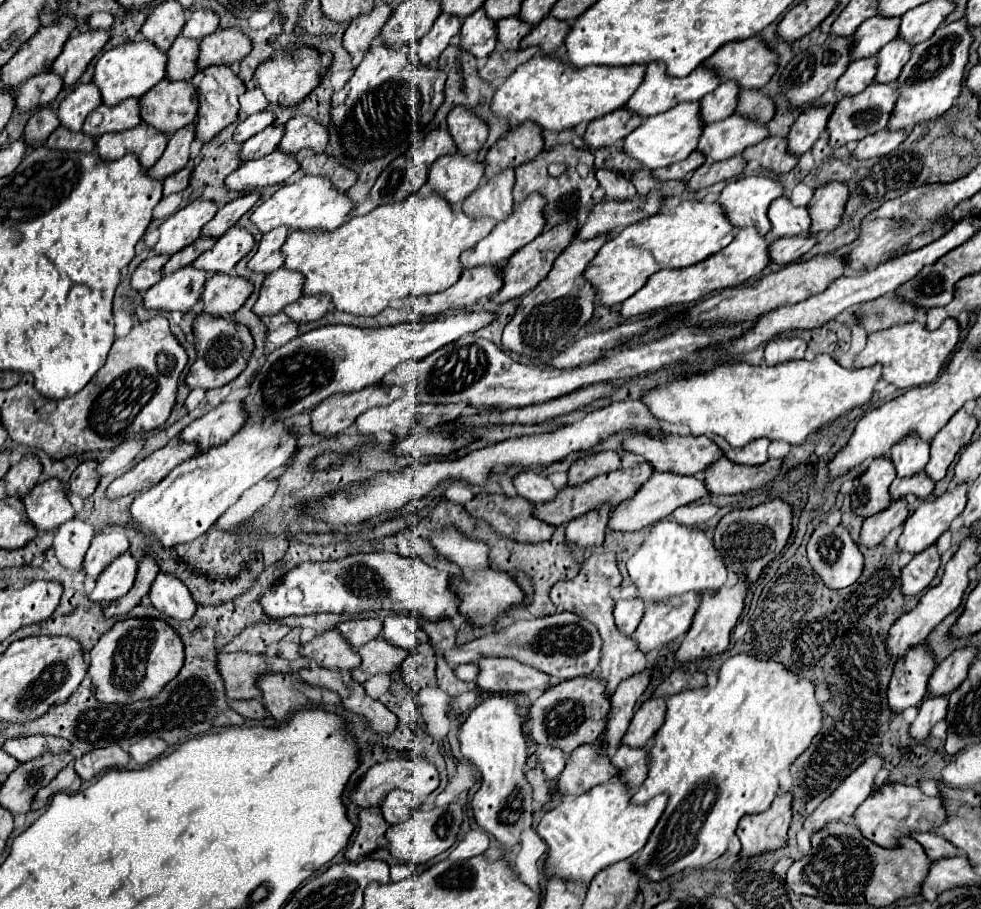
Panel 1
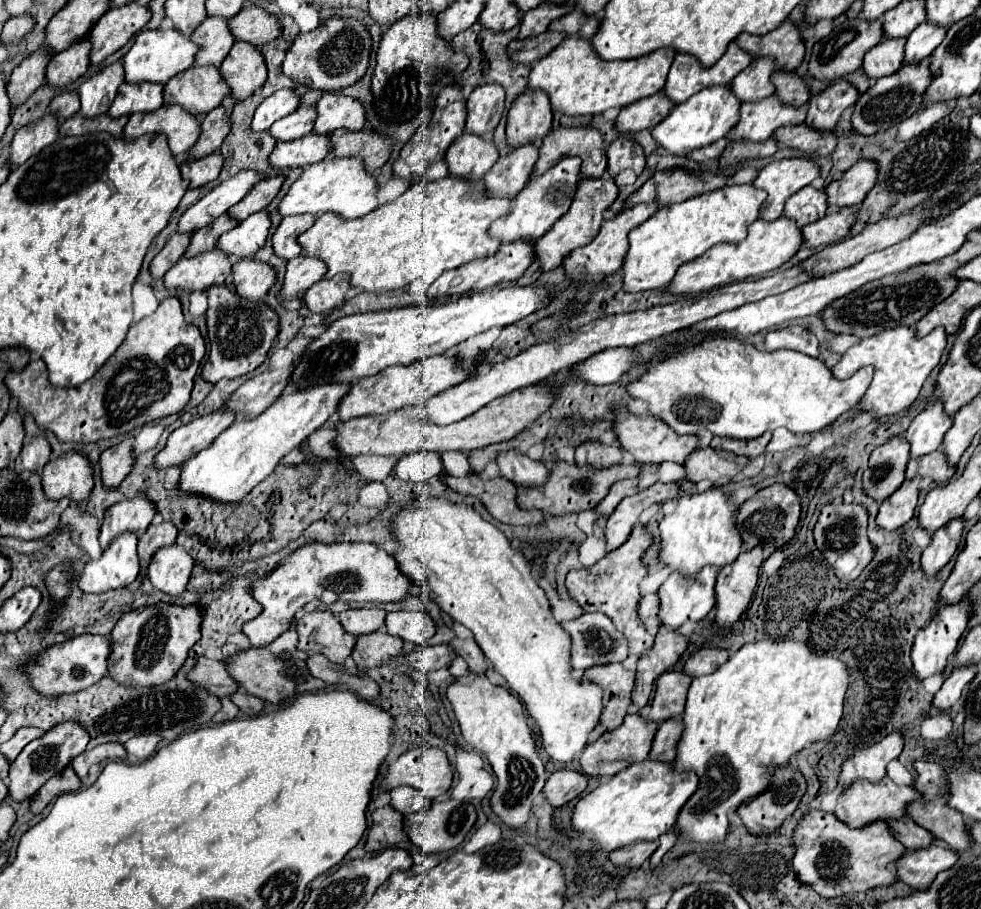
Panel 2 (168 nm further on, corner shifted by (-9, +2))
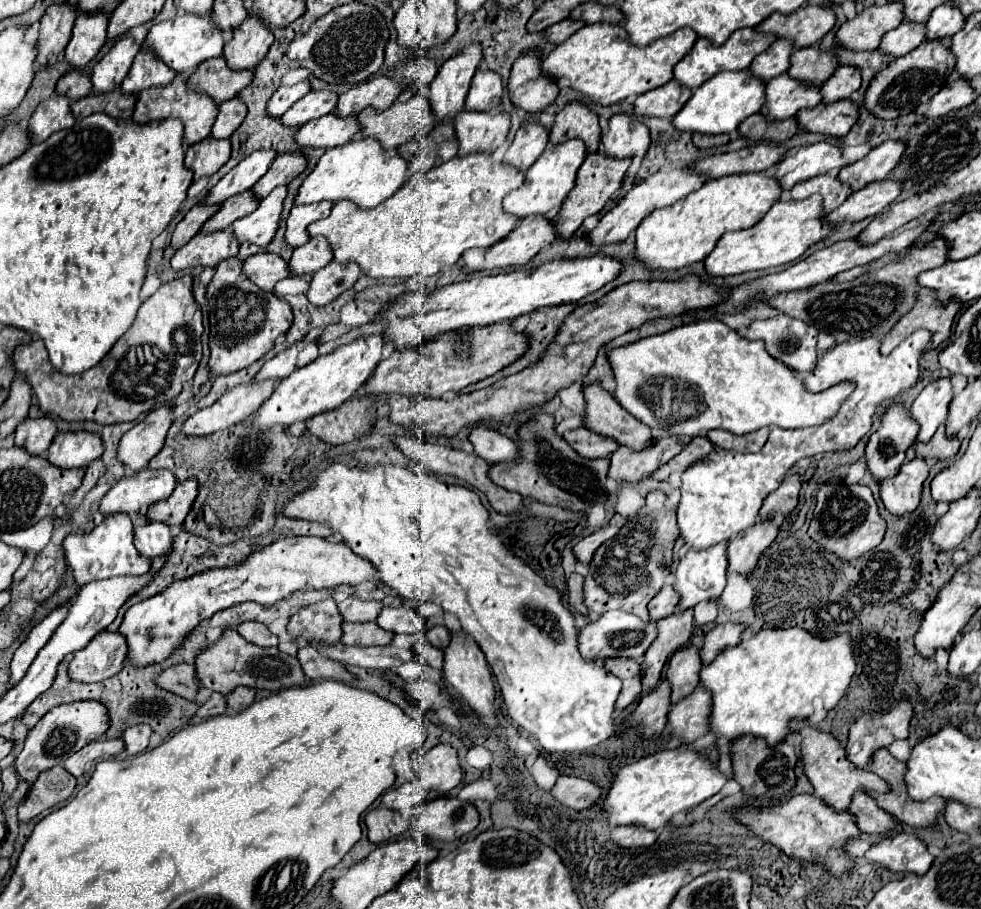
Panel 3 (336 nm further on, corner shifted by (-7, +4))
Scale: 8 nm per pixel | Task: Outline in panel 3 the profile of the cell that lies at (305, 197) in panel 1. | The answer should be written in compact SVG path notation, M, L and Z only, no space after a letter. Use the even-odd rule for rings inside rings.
M367 138L351 140L349 144L343 144L339 148L325 150L313 172L299 186L295 204L313 204L321 200L329 200L329 202L349 200L363 210L375 208L403 186L403 176L407 172L407 166L409 164L397 154L385 156L377 140L367 140ZM333 192L351 192L351 194L333 194Z

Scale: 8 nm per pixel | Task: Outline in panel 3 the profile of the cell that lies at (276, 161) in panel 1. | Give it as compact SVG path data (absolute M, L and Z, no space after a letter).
M323 116L319 120L311 120L307 124L303 124L301 128L297 128L295 132L295 142L301 148L337 148L339 144L347 144L351 142L357 134L359 134L359 124L355 120L355 116L349 118L337 118L337 116Z

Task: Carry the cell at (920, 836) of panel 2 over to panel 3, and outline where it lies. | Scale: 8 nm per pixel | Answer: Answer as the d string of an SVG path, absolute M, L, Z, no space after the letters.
M855 796L849 812L859 818L859 828L867 834L891 834L897 828L897 820L879 808L871 796Z

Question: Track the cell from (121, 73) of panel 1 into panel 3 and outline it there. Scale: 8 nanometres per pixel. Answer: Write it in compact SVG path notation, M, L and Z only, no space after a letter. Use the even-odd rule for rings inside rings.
M179 14L173 20L155 24L147 32L147 38L145 38L141 50L151 52L161 62L165 62L171 70L175 70L177 74L183 74L183 72L191 74L203 60L221 56L223 44L225 44L225 38L217 28L211 26L209 16L203 18L203 16L195 16L195 14ZM207 32L209 32L209 36L207 36Z

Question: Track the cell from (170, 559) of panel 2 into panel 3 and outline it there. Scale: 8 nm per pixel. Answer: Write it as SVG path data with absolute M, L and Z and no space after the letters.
M161 522L143 524L135 530L135 548L151 560L157 556L165 556L173 550L171 530Z

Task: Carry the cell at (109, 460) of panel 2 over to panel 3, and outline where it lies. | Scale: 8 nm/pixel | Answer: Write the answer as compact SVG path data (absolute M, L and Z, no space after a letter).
M157 408L143 422L133 426L119 442L117 460L131 472L139 472L163 446L167 428L171 426L171 410Z

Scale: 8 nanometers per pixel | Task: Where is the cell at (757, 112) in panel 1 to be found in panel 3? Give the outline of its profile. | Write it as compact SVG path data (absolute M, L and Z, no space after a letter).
M801 48L793 50L791 54L791 66L787 74L793 80L799 80L807 88L821 86L837 68L837 62L831 54L819 52L815 48Z

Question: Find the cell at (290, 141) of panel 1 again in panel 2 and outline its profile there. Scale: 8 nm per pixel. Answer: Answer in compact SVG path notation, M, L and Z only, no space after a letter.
M325 92L317 104L317 122L313 132L331 134L337 128L361 130L365 126L365 108L357 98Z

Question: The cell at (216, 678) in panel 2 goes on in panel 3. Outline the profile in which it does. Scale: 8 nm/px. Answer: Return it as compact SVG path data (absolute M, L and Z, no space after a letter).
M175 664L175 666L167 668L159 676L159 686L167 688L169 692L175 692L177 696L183 696L187 700L193 700L201 688L193 664Z

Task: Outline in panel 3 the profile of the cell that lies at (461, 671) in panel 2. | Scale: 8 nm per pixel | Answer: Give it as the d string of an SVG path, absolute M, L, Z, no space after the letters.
M415 642L415 654L423 660L423 662L427 662L429 666L433 666L433 668L437 668L437 670L443 670L443 652L441 650L437 650L437 648L433 648L429 642Z

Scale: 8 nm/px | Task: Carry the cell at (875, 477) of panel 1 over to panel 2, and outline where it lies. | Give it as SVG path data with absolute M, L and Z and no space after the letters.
M903 436L889 438L873 450L869 468L863 474L863 488L873 500L885 500L905 480L905 466L909 460L909 444Z

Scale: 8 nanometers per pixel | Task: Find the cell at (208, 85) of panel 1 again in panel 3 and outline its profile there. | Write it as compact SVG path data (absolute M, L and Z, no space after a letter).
M247 18L233 30L233 38L225 42L223 58L231 70L253 70L267 56L273 34L257 18Z

